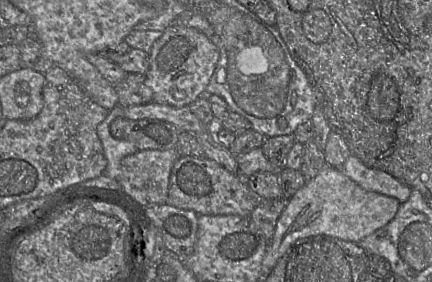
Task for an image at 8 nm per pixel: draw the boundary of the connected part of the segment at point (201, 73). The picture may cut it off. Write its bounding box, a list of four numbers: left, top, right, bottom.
[145,26,219,107]

